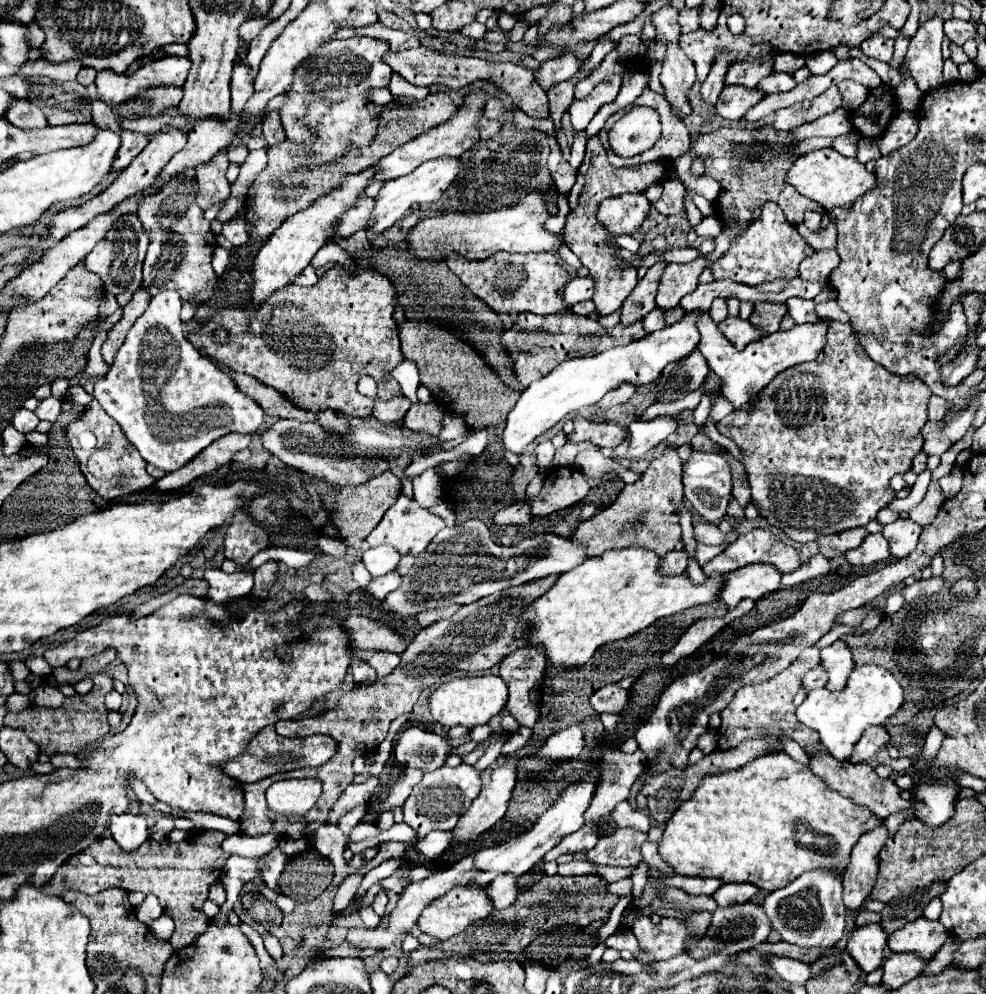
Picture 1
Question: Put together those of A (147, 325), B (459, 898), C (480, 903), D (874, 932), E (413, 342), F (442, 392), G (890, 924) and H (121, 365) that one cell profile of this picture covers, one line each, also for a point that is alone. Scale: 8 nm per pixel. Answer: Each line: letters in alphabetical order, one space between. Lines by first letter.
A H
B C
D
E F
G

